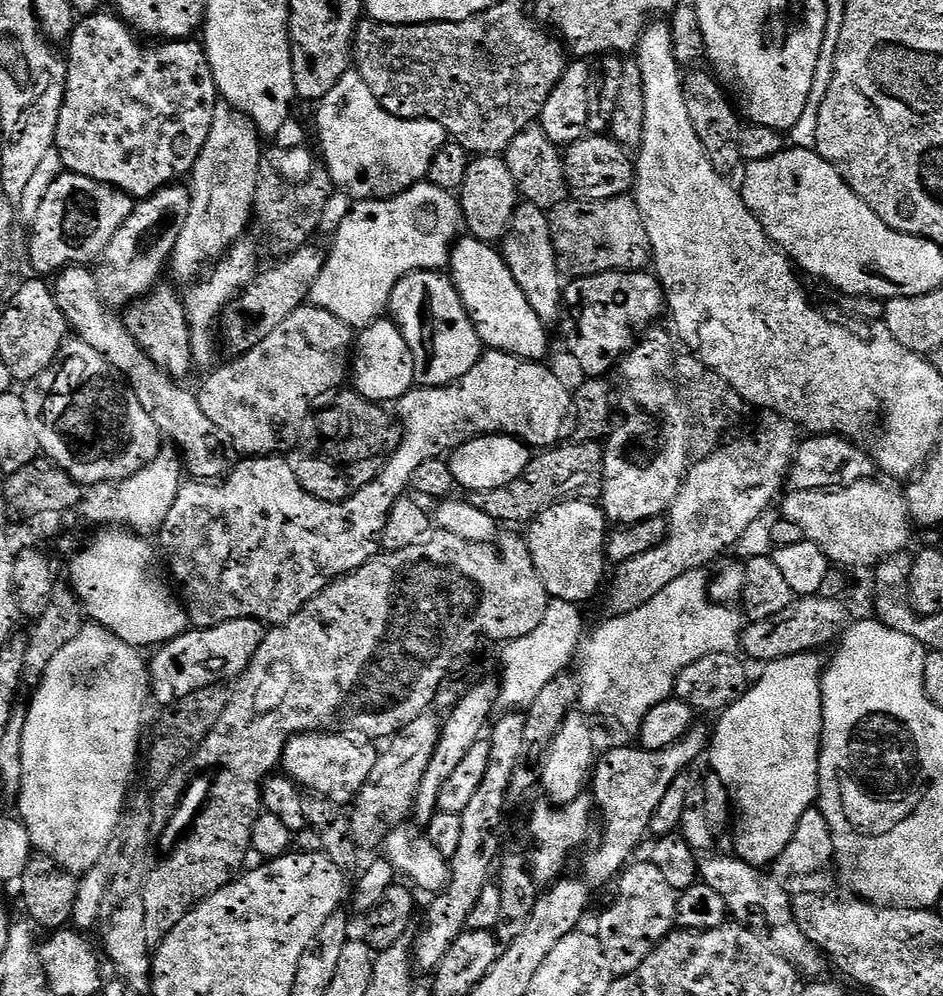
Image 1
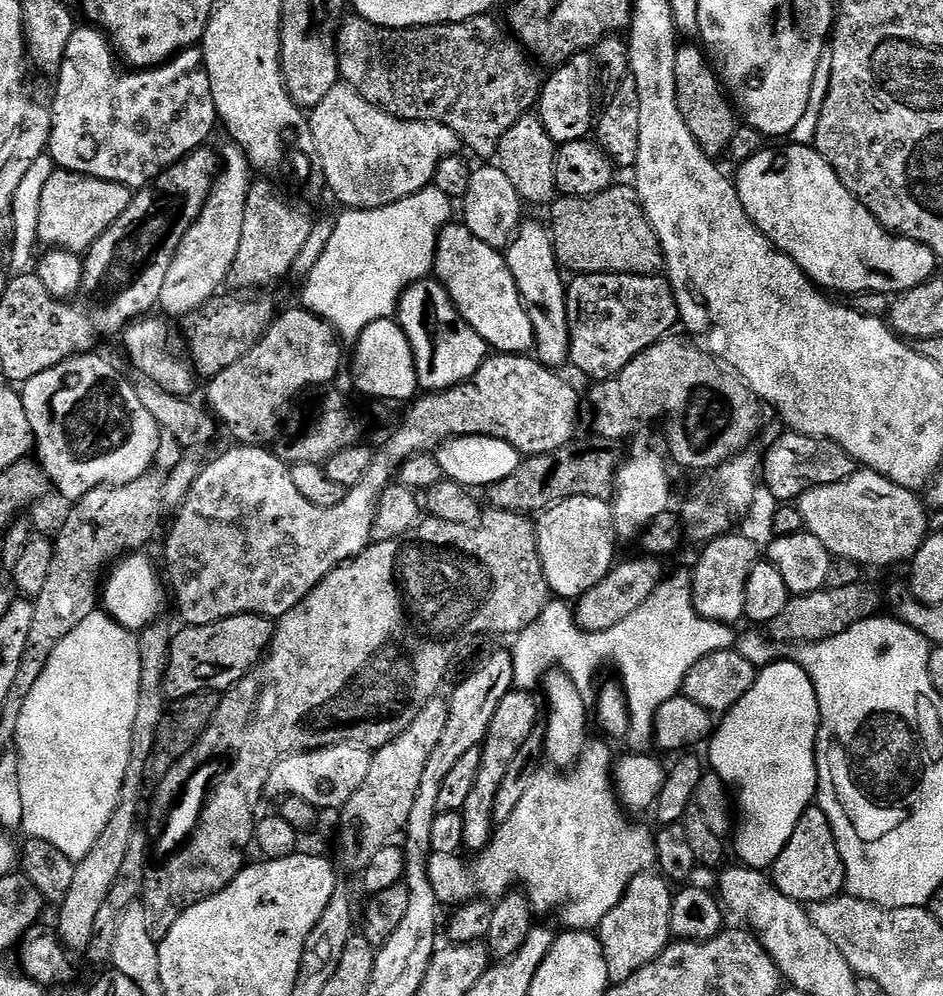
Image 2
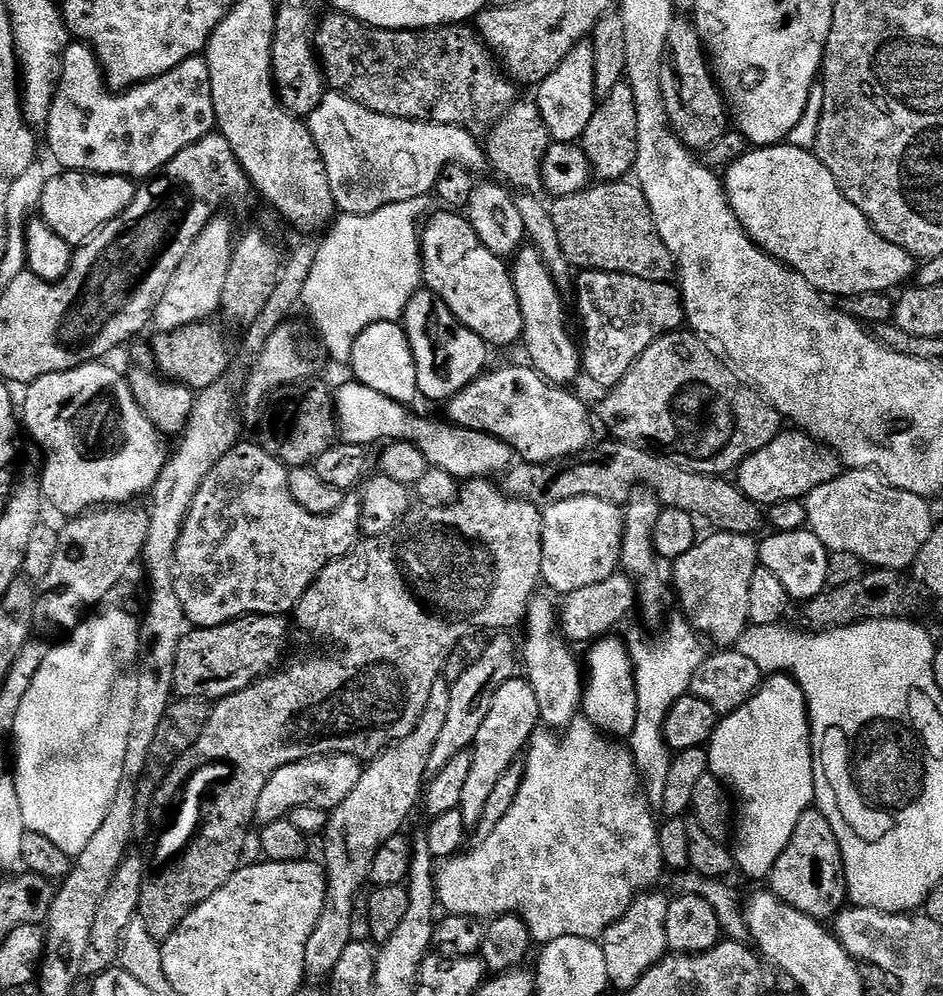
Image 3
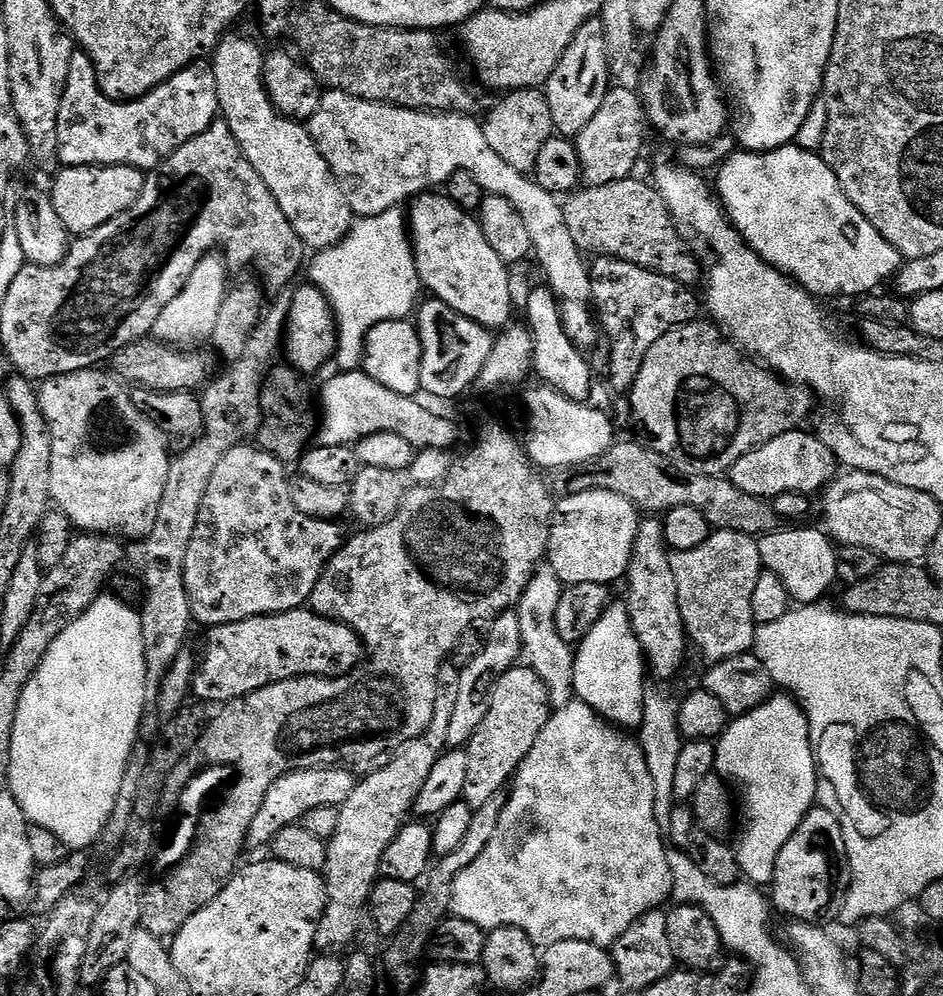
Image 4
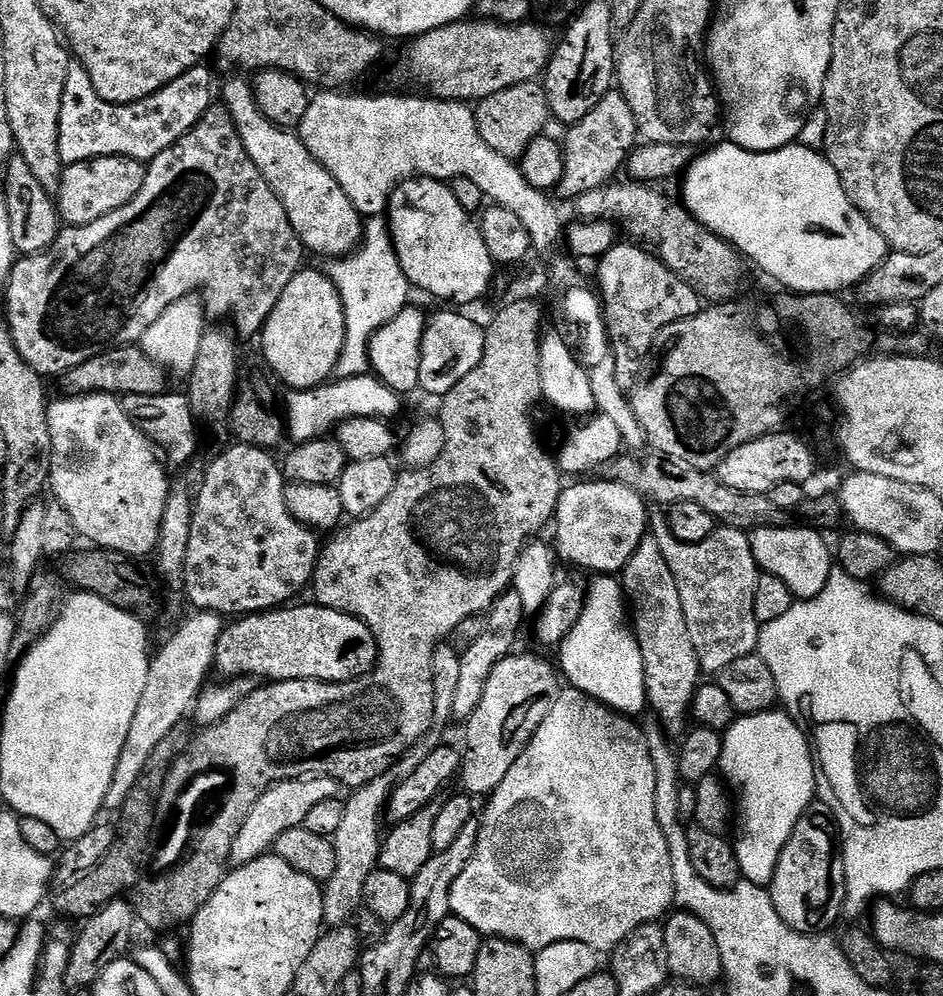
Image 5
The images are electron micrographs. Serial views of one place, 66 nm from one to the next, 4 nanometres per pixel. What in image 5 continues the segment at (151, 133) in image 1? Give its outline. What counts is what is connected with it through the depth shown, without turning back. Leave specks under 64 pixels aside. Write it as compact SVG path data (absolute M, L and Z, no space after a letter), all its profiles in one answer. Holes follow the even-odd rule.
M78 62L68 65L62 114L58 122L58 154L64 165L103 156L125 156L151 162L162 150L174 146L213 107L212 72L208 66L190 69L150 98L133 104L111 104L94 90L90 74Z

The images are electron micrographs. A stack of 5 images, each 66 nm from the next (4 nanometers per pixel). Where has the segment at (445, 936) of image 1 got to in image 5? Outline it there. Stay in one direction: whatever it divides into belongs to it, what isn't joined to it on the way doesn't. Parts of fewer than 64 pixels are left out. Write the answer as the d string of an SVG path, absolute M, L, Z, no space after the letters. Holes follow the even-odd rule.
M519 654L507 656L494 666L486 682L482 702L478 702L478 710L474 710L466 722L468 749L465 747L462 752L458 784L464 787L461 789L467 795L488 798L494 790L498 790L498 786L502 786L502 778L510 774L510 766L518 762L562 691L561 677L553 665L552 668L540 656Z

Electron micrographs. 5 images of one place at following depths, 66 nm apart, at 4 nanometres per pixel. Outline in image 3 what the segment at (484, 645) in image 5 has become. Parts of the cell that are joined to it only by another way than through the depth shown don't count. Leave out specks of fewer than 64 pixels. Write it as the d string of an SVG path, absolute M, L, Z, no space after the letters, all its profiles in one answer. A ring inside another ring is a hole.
M500 634L497 640L488 644L488 649L461 674L451 681L449 713L446 716L446 724L442 734L434 743L433 752L428 763L428 776L434 777L440 773L458 754L469 751L472 744L478 738L478 730L482 730L482 722L486 722L486 714L490 714L490 702L494 694L507 680L517 675L518 668L518 644L511 640L511 635Z

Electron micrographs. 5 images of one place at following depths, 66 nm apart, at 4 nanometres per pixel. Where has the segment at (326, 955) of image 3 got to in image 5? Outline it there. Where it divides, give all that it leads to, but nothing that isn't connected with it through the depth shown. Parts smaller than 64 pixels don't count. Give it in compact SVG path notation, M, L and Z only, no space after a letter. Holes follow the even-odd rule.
M386 775L386 776L380 776L375 780L374 782L370 782L366 787L364 788L358 788L355 789L351 793L352 797L347 797L346 800L346 818L342 818L342 828L339 828L336 832L336 835L334 837L334 843L336 846L336 865L334 866L334 874L332 875L331 879L329 879L326 882L326 887L323 889L323 894L324 894L324 923L327 925L329 929L336 929L336 928L343 928L345 925L349 923L348 920L351 918L352 915L355 917L357 915L356 912L356 907L359 909L361 907L363 898L364 898L364 887L366 886L366 878L370 878L370 874L374 871L376 871L379 862L380 862L380 845L382 843L382 831L380 832L380 820L382 824L382 817L385 815L387 806L388 806L388 800L389 797L392 794L392 791L394 789L394 780L392 780L393 777L391 775Z

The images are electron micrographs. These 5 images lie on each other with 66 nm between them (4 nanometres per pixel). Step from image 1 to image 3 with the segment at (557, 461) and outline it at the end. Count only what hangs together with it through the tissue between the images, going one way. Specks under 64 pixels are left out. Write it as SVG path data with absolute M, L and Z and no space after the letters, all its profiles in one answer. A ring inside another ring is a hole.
M611 438L605 441L605 444L597 443L579 453L578 458L569 459L564 463L513 463L503 473L503 491L518 500L529 500L531 504L547 506L583 496L624 502L629 499L633 489L643 486L654 493L663 507L686 510L694 518L699 518L701 521L709 520L713 524L711 526L713 529L755 537L756 531L762 526L765 527L766 516L761 505L754 504L744 497L742 490L736 487L731 479L707 476L701 472L692 472L689 468L679 468L675 459L668 457L667 460L664 457L667 455L657 454L655 451L647 452L644 449L647 447L636 442ZM635 484L640 485L635 486Z

